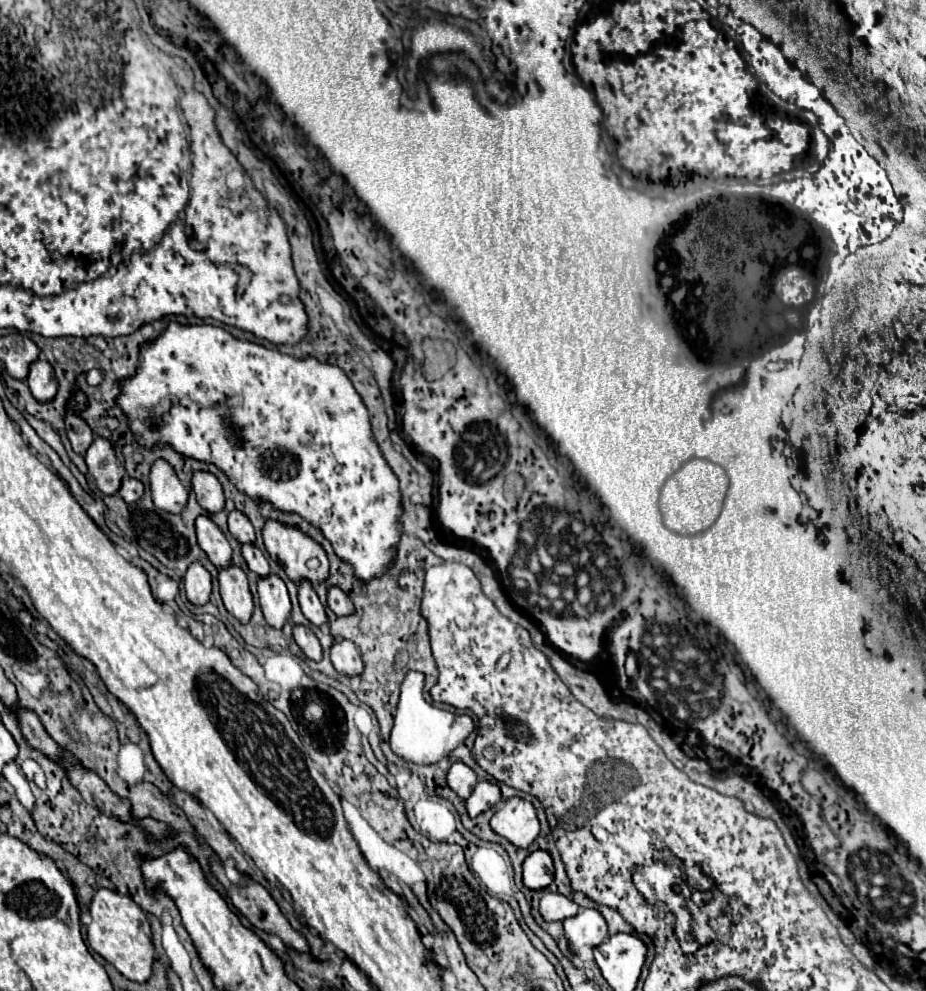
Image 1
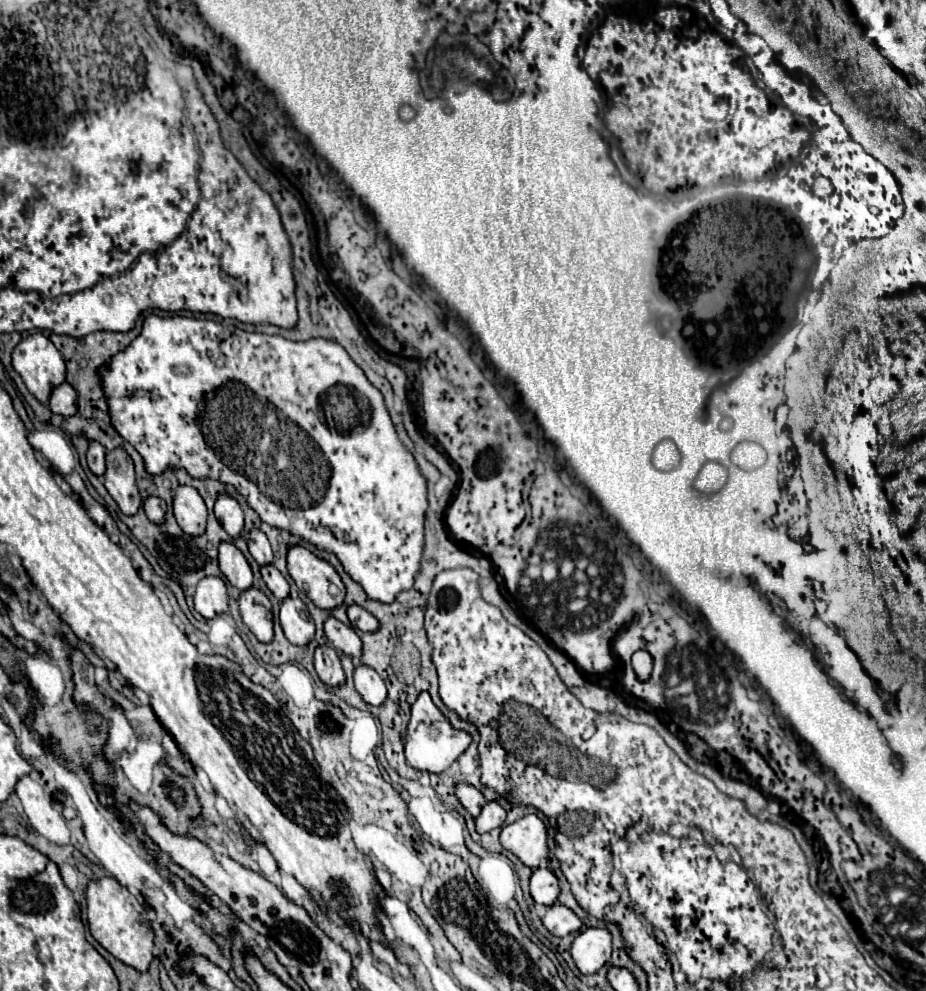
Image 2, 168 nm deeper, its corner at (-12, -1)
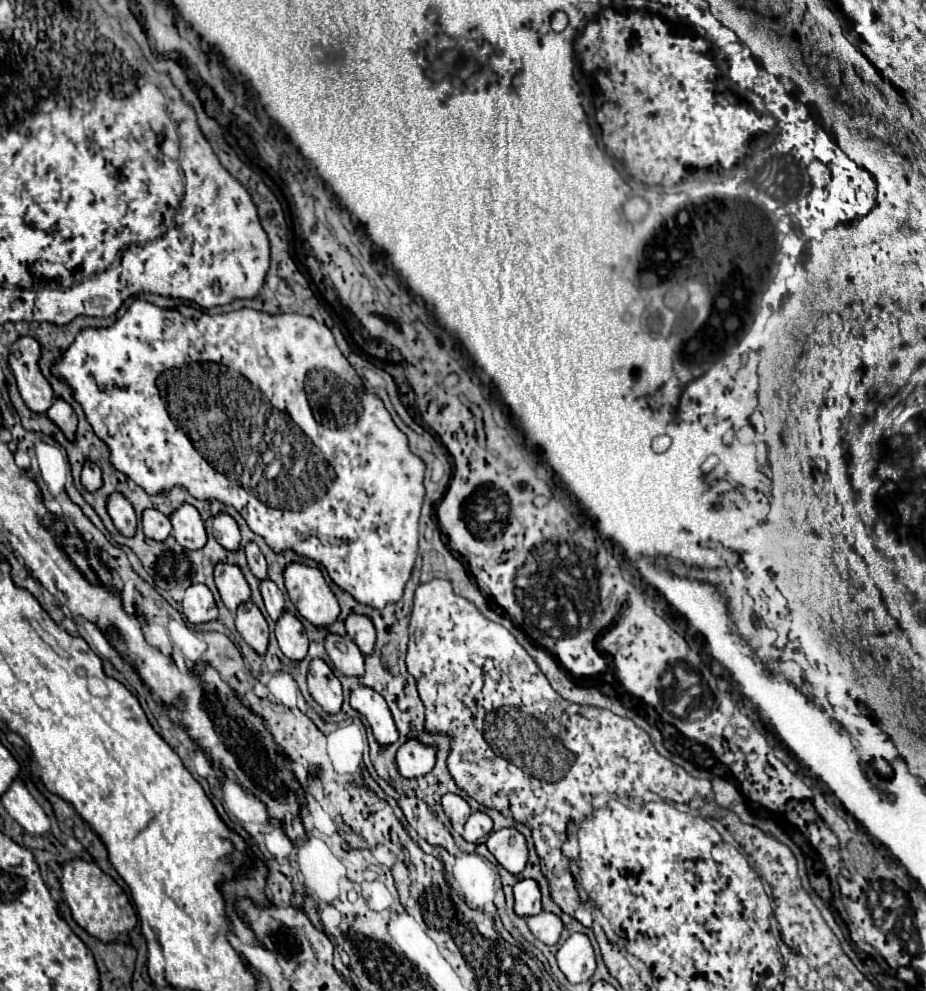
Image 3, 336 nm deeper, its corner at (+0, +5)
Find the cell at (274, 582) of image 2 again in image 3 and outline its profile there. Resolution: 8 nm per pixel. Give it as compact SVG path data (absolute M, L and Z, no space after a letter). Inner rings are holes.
M264 578L260 582L260 592L262 592L262 598L264 598L264 604L266 604L266 610L268 610L270 618L278 620L278 616L284 610L284 596L282 596L282 592L278 590L278 586L270 578Z

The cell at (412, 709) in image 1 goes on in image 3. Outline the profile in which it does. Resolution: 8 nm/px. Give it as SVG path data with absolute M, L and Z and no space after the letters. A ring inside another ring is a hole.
M410 736L396 752L396 764L404 778L418 778L428 774L436 764L436 746L424 744Z

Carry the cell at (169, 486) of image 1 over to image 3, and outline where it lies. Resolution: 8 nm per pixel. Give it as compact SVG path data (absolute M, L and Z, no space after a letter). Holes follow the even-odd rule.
M182 502L182 506L170 514L170 522L172 522L172 536L186 550L198 550L200 546L204 546L206 542L204 522L192 504Z

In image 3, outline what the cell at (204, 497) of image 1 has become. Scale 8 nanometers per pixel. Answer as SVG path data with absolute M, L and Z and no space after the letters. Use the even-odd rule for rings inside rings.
M220 512L212 518L212 526L214 526L214 538L226 550L236 550L240 546L240 530L232 516L228 516L226 512Z

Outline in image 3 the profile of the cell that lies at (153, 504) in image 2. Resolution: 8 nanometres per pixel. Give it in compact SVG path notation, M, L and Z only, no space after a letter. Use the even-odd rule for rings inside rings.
M152 508L142 512L142 526L144 526L144 534L148 538L156 538L156 540L164 540L172 532L172 524L170 524L168 516L164 516L162 512L152 510Z

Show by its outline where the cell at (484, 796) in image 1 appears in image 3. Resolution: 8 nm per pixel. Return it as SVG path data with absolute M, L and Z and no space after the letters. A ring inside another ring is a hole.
M476 810L476 812L472 812L472 816L468 818L462 836L464 836L464 840L468 840L468 842L476 842L478 838L482 838L482 836L486 836L486 834L490 834L490 832L492 832L492 818L490 818L486 812Z

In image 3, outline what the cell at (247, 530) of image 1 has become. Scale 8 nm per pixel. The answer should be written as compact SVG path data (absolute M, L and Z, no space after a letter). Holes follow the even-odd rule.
M248 542L246 548L244 548L244 552L246 552L246 560L248 560L248 566L250 566L252 574L258 580L266 578L266 560L264 560L264 554L260 552L260 548L254 542Z

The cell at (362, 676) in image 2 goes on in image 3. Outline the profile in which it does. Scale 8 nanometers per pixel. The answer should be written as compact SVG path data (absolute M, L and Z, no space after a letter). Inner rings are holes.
M358 686L350 692L350 704L354 710L358 710L372 726L374 738L380 744L392 744L398 738L392 714L388 710L386 700L370 686Z

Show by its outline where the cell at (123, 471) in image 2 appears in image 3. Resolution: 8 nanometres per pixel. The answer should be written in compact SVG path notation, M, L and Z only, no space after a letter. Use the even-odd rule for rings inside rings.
M112 492L108 496L108 514L110 514L114 526L122 534L134 534L136 532L134 508L132 508L132 504L120 492Z

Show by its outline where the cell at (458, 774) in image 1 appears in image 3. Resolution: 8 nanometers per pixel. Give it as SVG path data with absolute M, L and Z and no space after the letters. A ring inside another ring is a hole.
M446 792L442 796L442 808L448 814L448 818L452 820L452 824L464 824L472 812L468 802L462 796L452 794L452 792Z

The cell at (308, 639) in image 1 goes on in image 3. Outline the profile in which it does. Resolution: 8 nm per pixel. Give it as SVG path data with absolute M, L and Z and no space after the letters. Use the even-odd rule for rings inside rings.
M322 658L310 660L308 690L310 690L312 698L328 714L336 714L340 710L340 706L342 706L342 686L340 686L340 680L334 676L332 668Z

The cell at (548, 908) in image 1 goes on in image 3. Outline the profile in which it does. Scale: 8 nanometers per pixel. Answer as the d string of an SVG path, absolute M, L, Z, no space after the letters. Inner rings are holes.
M540 912L536 916L528 916L526 918L528 928L532 930L532 934L542 940L544 944L556 944L560 938L560 932L564 930L562 920L554 914L554 912Z

